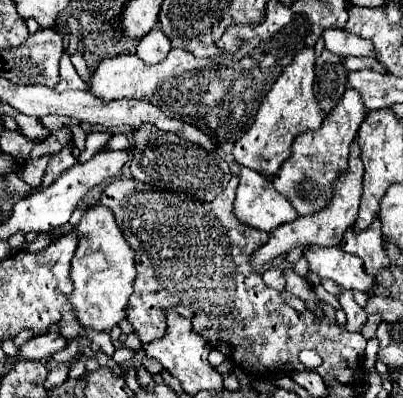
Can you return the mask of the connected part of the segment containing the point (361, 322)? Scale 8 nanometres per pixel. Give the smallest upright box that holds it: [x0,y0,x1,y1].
[338,291,366,331]

